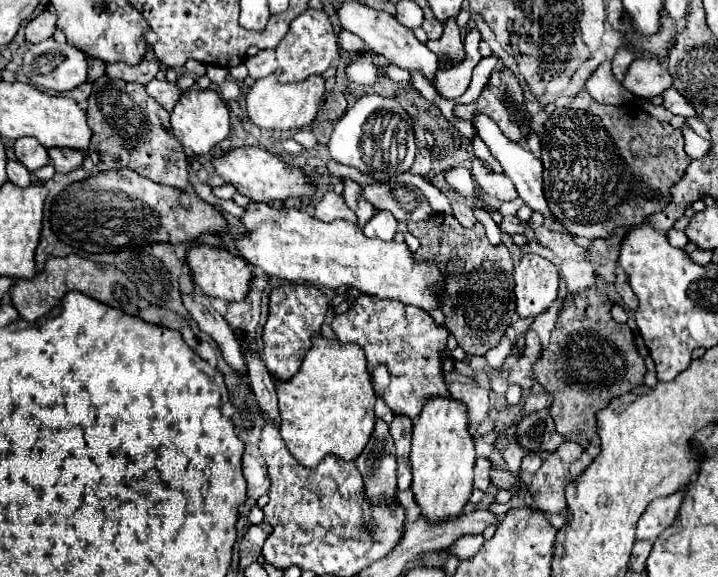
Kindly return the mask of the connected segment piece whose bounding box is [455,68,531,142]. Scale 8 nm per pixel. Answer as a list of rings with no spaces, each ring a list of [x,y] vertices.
[[[505,68],[505,70],[493,70],[491,76],[489,76],[489,82],[485,84],[481,96],[479,96],[475,102],[455,106],[455,118],[463,118],[463,120],[467,120],[467,122],[471,122],[471,124],[473,124],[471,116],[473,116],[475,112],[487,114],[487,116],[501,128],[501,132],[503,132],[509,140],[513,140],[513,142],[525,140],[525,138],[529,136],[529,132],[531,132],[531,114],[527,112],[527,106],[525,106],[523,88],[521,88],[519,80],[515,78],[515,74],[513,74],[509,68]]]

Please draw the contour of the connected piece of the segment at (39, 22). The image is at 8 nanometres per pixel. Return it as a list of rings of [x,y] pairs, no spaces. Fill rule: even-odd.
[[[43,12],[41,16],[33,18],[27,26],[25,26],[25,40],[31,44],[39,44],[41,40],[47,40],[53,36],[53,32],[57,30],[55,26],[57,18],[51,12]]]

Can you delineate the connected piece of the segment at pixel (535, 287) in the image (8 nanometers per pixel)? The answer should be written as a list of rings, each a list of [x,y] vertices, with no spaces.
[[[525,254],[521,258],[521,264],[515,268],[513,278],[515,278],[517,314],[521,318],[545,312],[557,298],[559,272],[553,262],[537,254]]]

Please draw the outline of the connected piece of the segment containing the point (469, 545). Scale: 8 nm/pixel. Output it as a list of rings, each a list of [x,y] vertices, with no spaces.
[[[481,534],[463,536],[463,538],[459,538],[459,540],[449,548],[449,552],[455,554],[455,556],[459,556],[459,560],[465,560],[465,558],[473,556],[473,554],[483,546],[483,542],[485,542],[485,540],[483,540]]]

